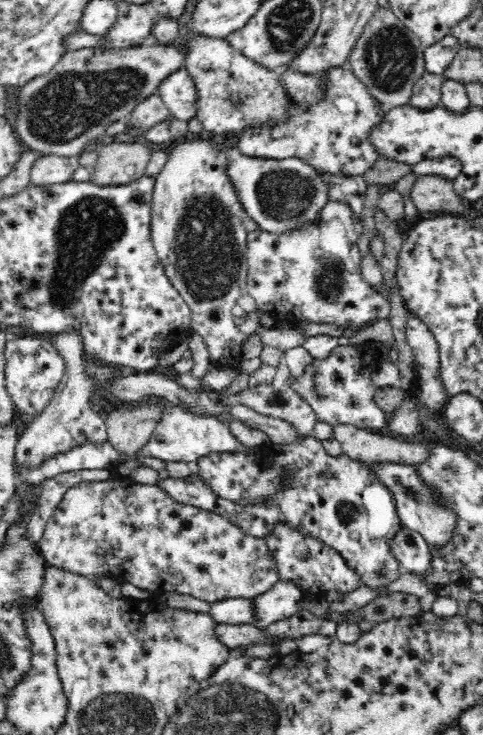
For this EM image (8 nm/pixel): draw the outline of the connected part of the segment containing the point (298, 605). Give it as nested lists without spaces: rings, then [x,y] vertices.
[[[279,581],[272,589],[252,600],[257,627],[265,630],[272,622],[294,616],[303,608],[306,595],[294,582]]]

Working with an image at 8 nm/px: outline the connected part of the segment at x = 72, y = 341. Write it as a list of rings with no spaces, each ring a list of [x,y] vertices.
[[[58,334],[40,336],[48,338],[58,349],[66,362],[66,374],[55,390],[50,404],[20,432],[14,452],[14,471],[37,469],[43,462],[58,453],[70,452],[72,448],[86,444],[106,444],[108,442],[105,420],[90,408],[89,396],[93,388],[92,373],[89,370],[87,355],[83,350],[81,336],[77,334]]]

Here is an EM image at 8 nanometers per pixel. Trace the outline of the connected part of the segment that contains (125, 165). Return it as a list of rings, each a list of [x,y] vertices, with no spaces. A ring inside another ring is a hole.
[[[137,139],[134,143],[102,140],[92,182],[100,186],[120,186],[145,175],[152,147]]]

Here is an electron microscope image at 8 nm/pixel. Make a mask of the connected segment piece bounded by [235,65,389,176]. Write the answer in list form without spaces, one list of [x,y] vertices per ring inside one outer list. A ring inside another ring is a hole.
[[[347,65],[322,70],[318,79],[321,97],[318,103],[300,106],[290,97],[288,118],[248,124],[235,134],[240,152],[276,160],[295,156],[330,175],[363,175],[381,157],[372,144],[371,130],[383,121],[389,108],[370,94]]]

